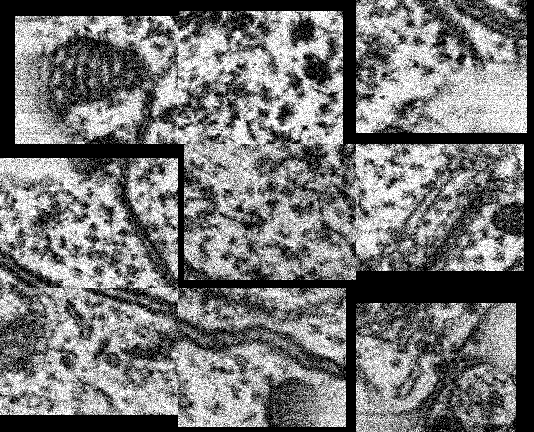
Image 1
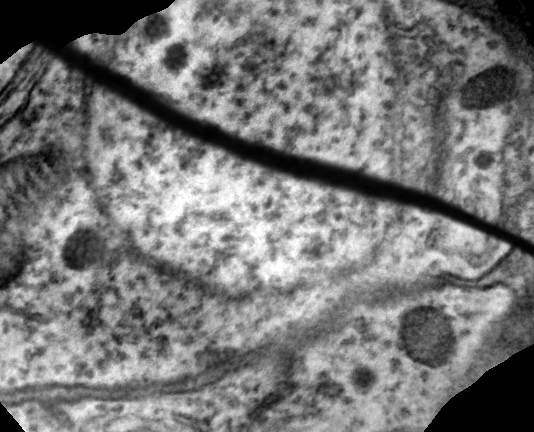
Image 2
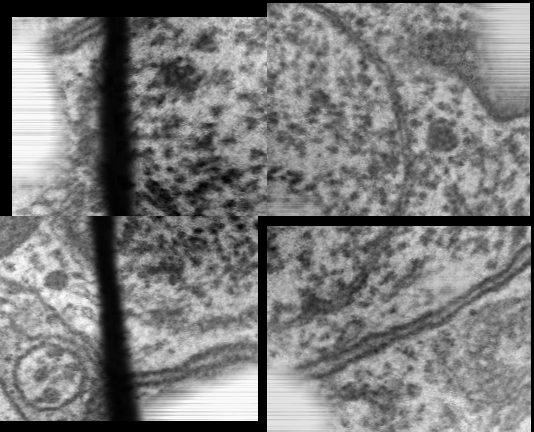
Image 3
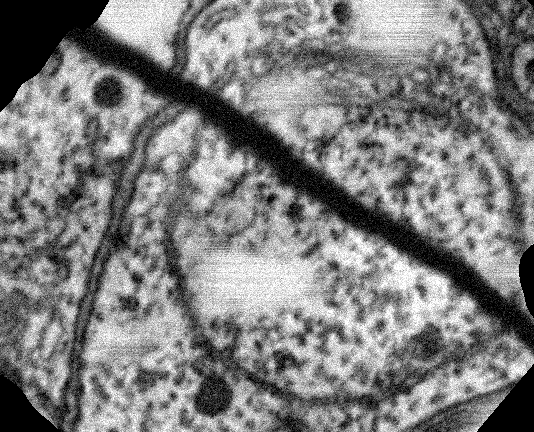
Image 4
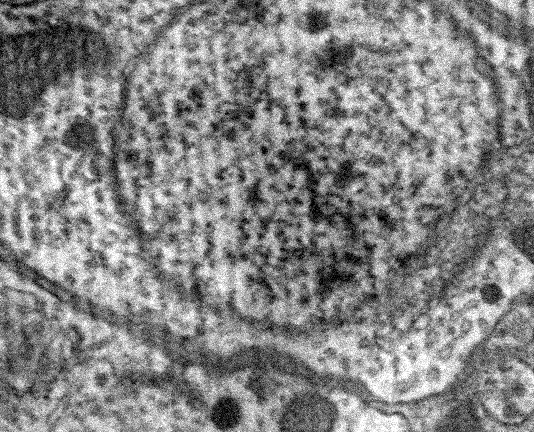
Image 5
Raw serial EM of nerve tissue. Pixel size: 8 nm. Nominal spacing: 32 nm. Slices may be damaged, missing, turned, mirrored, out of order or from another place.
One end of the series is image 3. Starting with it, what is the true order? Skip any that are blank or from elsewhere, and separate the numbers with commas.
3, 5, 4, 2, 1

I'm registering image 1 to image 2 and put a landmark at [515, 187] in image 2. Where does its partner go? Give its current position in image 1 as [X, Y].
[479, 349]

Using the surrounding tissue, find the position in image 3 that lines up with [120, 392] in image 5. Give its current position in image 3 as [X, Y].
[391, 403]

